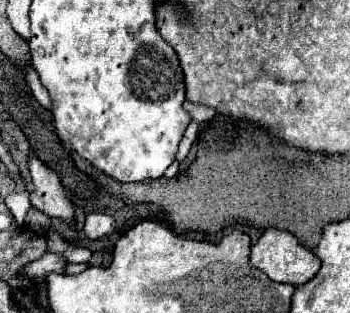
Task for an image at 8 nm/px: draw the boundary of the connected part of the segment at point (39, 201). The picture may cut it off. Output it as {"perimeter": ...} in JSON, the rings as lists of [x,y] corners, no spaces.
{"perimeter":[[[37,158],[29,160],[29,168],[35,186],[35,190],[29,194],[31,206],[47,216],[59,216],[67,224],[75,222],[75,204],[71,198],[67,198],[59,176]]]}

